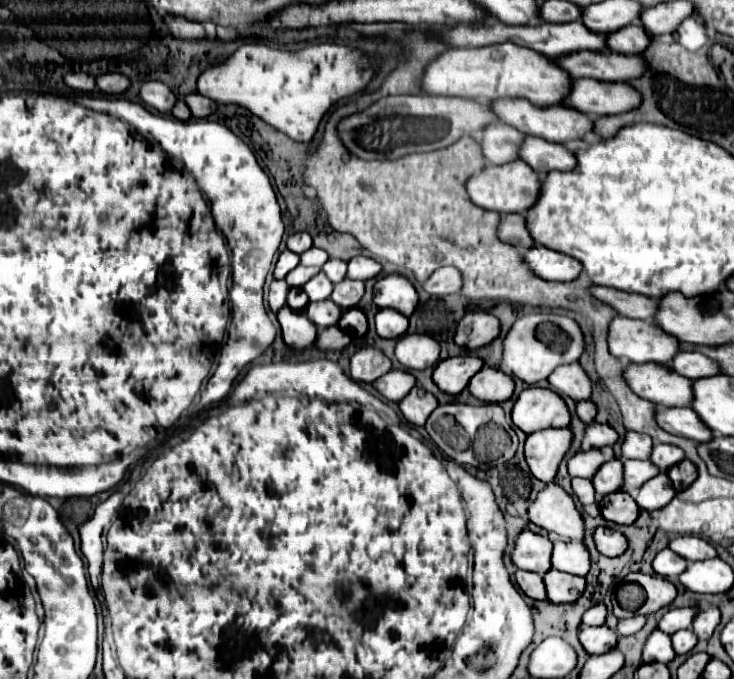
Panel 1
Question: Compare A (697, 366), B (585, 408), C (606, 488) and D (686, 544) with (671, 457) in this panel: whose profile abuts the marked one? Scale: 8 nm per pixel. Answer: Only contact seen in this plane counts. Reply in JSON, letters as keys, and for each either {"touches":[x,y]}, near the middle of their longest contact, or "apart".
{"A":"apart","B":"apart","C":"apart","D":"apart"}

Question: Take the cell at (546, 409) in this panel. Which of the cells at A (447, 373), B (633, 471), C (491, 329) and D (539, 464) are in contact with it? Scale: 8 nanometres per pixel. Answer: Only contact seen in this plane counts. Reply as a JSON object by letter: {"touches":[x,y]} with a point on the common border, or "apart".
{"A":"apart","B":"apart","C":"apart","D":{"touches":[548,427]}}

